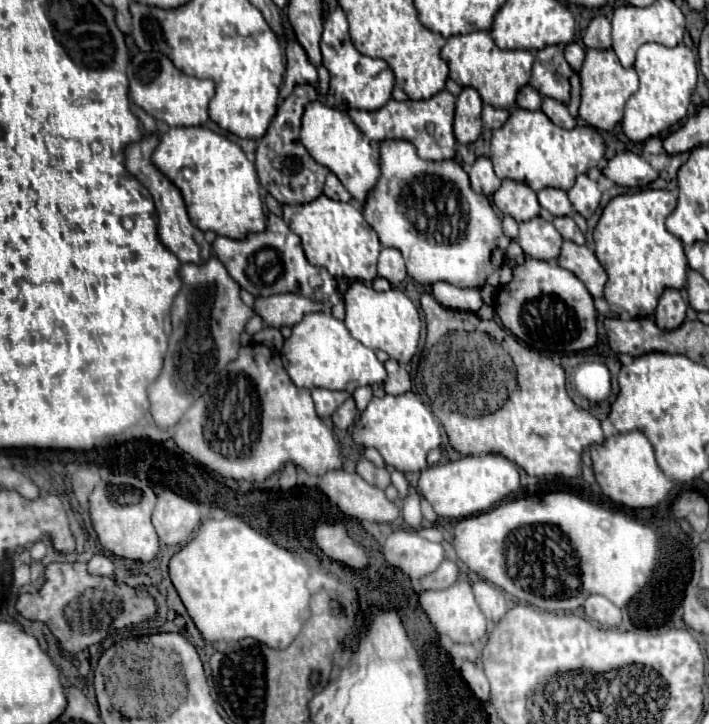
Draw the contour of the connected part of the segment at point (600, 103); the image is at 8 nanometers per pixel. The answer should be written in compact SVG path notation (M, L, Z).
M586 48L586 58L584 64L580 68L580 86L582 86L582 94L580 94L580 108L578 108L578 116L598 128L598 130L612 130L624 114L624 104L626 100L638 90L638 76L634 68L622 68L614 50L590 50Z

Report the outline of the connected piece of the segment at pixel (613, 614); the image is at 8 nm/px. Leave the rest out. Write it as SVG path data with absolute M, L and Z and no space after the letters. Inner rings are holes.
M592 594L584 602L584 612L590 620L598 622L604 628L614 628L614 626L620 626L620 622L622 622L620 608L614 606L608 598L604 598L600 594Z

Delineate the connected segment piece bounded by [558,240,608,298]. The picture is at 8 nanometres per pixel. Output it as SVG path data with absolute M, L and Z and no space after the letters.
M564 240L560 256L558 256L558 264L574 272L594 298L602 298L602 290L608 278L596 254L586 244L580 246L580 244L574 244L572 240Z

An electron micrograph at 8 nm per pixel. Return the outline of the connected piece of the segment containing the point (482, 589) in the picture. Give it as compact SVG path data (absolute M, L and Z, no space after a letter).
M486 580L474 582L472 588L474 588L476 602L478 602L480 610L484 612L484 616L490 622L498 622L506 614L506 610L508 610L508 604L506 604L506 598L504 598L502 590L496 588L494 584L486 582Z

